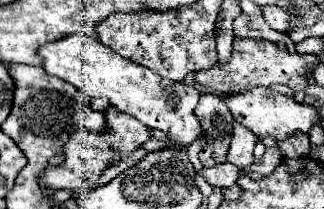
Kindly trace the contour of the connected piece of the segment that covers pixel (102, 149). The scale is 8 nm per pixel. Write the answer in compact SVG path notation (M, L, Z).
M109 107L105 111L105 121L107 121L107 129L103 129L103 133L87 133L87 129L79 129L71 135L71 141L67 141L67 145L63 147L63 153L65 153L63 165L47 167L39 175L37 183L41 185L41 189L51 189L51 191L93 189L101 173L109 169L115 163L115 159L129 157L133 151L141 149L145 141L151 139L151 129L147 129L147 125L143 125L141 121L137 121L127 113L117 111L115 107Z

